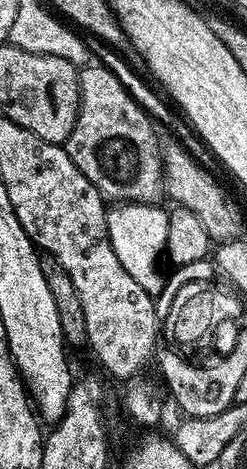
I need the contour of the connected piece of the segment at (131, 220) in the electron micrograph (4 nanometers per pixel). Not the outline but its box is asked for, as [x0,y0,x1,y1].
[108,203,168,297]

